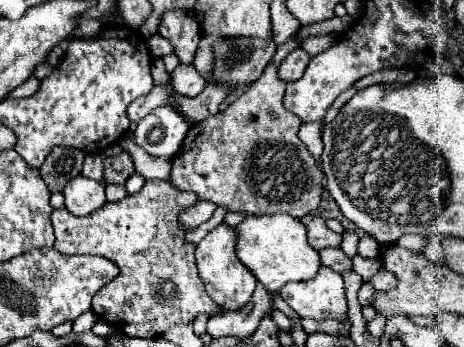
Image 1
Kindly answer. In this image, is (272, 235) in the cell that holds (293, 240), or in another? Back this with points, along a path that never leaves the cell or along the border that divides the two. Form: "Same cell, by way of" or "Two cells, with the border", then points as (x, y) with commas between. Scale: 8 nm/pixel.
Same cell, by way of (283, 234)

